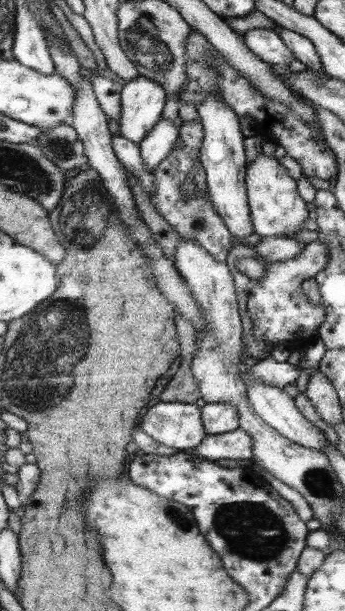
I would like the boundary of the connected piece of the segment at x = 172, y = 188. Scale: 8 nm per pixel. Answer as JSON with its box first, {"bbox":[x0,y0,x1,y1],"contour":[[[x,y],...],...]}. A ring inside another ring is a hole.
{"bbox":[153,121,232,265],"contour":[[[185,121],[179,127],[179,138],[183,142],[182,147],[175,147],[169,156],[163,162],[160,162],[154,168],[154,196],[153,202],[155,202],[156,209],[159,214],[173,227],[173,230],[180,236],[180,238],[192,238],[196,240],[203,249],[207,250],[207,253],[219,264],[225,265],[227,263],[227,257],[229,256],[232,243],[230,241],[230,231],[225,226],[223,219],[215,212],[214,207],[208,201],[203,199],[203,195],[199,191],[199,186],[195,182],[195,171],[193,171],[193,164],[195,159],[200,155],[200,148],[204,137],[203,127],[199,121]],[[190,178],[192,184],[195,184],[194,195],[188,197],[182,186],[184,186],[184,180]]]}

